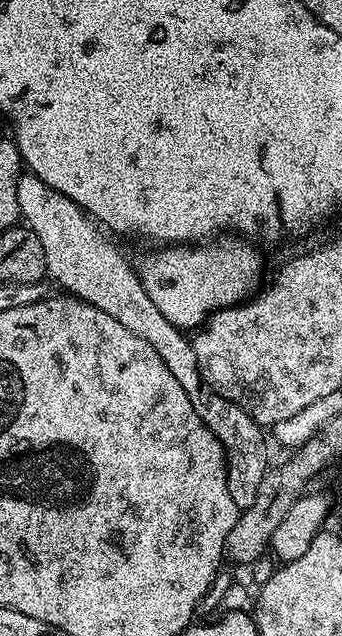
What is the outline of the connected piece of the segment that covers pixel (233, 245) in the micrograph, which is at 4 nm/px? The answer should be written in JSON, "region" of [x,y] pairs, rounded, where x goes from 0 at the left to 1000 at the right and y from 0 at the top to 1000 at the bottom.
{"region":[[[687,369],[643,371],[637,379],[640,385],[570,382],[465,388],[456,398],[404,412],[401,428],[424,458],[436,458],[436,470],[459,476],[459,489],[471,489],[506,514],[538,520],[579,519],[602,511],[620,492],[696,480],[749,459],[769,410],[734,387],[743,384]]]}

